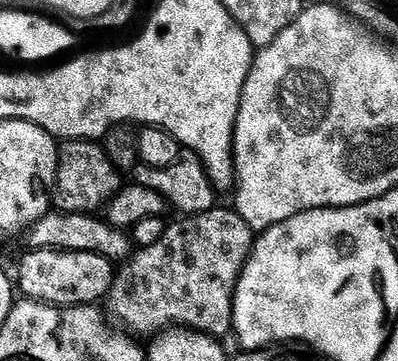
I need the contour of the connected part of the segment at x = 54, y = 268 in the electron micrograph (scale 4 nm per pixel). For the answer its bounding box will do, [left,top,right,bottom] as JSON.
[18,248,114,308]

